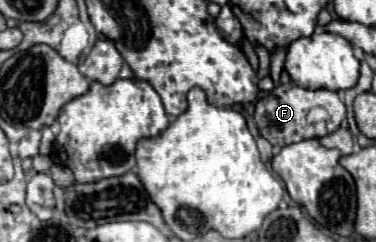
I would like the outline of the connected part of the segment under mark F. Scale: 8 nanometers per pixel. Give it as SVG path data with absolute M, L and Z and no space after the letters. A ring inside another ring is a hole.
M286 83L286 85L278 85L272 93L268 93L262 101L256 103L256 111L254 111L254 121L258 125L258 131L262 137L266 137L272 145L290 145L290 143L298 143L304 139L312 139L312 137L324 137L330 131L334 131L336 127L340 127L340 123L346 119L346 109L342 99L338 97L338 93L328 91L328 89L318 89L318 91L310 91L304 87L298 87L296 83ZM314 107L322 107L328 111L330 121L320 121L320 123L310 123L308 111Z

